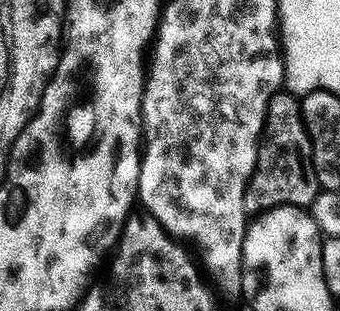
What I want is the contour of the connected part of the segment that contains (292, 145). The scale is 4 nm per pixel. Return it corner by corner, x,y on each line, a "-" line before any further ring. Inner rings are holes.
289,92
276,93
272,100
268,100
266,127
262,130
262,140
258,144
256,168
244,192
247,215
257,216
263,210
271,210
277,206
309,208
319,193
310,134
302,120
301,101

